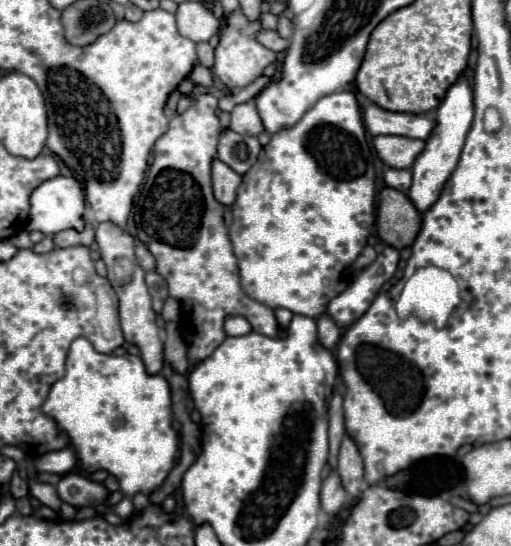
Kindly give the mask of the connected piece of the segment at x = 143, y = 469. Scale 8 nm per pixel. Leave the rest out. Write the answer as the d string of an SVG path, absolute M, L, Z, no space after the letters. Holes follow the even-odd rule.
M84 337L76 339L70 345L70 353L66 359L66 373L62 379L58 379L52 385L42 409L46 415L56 419L62 431L68 433L84 469L88 471L106 469L108 473L116 475L120 481L120 489L126 495L136 495L136 493L150 495L154 489L158 489L164 483L174 465L174 457L178 451L178 435L170 425L172 421L170 387L162 375L148 375L138 355L128 355L128 353L104 355L94 351L88 339ZM116 419L124 421L126 425L114 429L112 423Z

